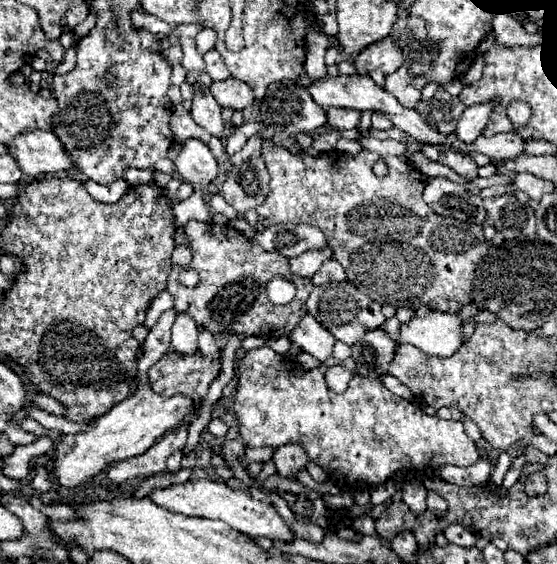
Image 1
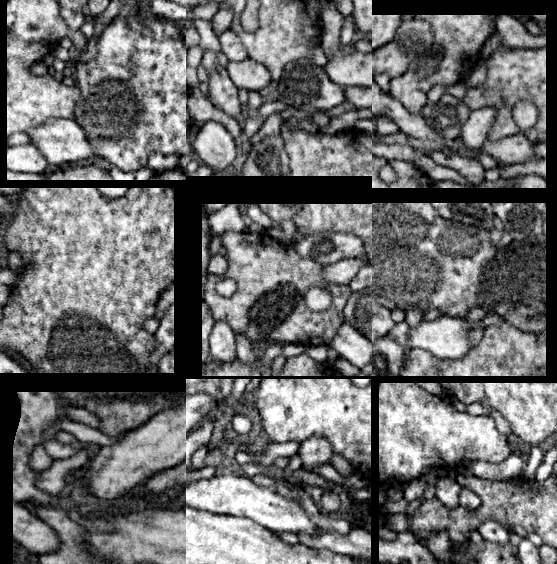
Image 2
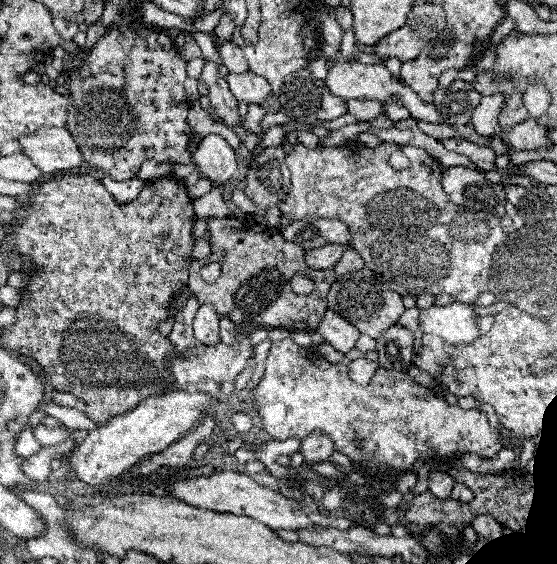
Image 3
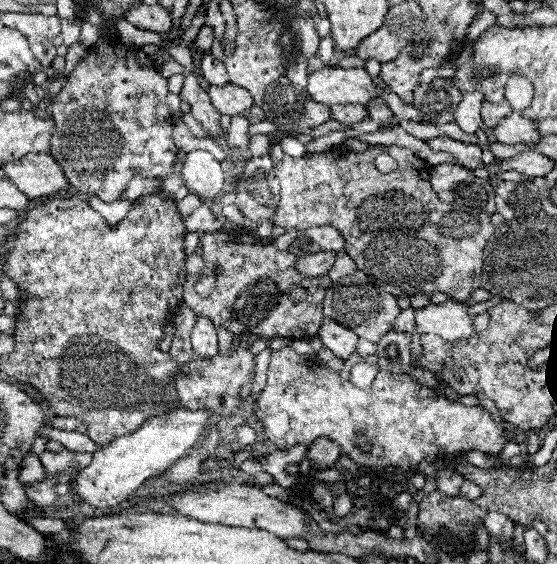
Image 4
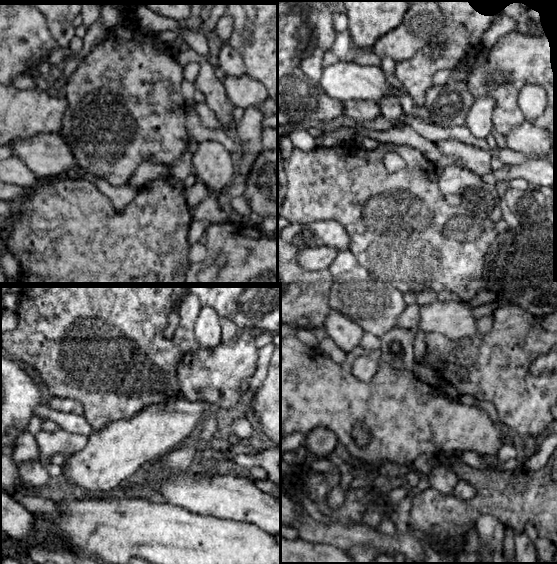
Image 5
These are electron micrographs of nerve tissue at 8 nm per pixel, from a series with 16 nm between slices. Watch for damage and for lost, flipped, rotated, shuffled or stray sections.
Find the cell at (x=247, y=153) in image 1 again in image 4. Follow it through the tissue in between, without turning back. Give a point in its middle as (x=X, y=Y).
(x=260, y=143)

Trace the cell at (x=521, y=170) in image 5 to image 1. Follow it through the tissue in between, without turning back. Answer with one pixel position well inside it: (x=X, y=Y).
(x=533, y=186)

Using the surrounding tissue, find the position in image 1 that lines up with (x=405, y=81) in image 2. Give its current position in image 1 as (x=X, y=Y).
(x=399, y=77)

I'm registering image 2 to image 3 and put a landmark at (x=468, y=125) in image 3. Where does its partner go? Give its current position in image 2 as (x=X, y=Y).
(x=457, y=139)

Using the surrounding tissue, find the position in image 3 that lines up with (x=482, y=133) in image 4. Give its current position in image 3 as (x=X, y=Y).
(x=497, y=137)

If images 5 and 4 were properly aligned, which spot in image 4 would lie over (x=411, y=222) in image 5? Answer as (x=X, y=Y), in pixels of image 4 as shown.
(x=407, y=222)

